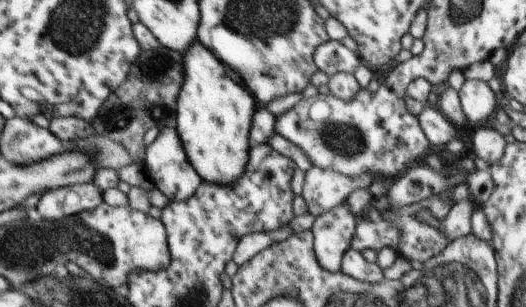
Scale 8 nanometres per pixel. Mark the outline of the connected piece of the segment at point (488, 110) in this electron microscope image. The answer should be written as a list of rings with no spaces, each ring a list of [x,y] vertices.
[[[467,79],[458,94],[470,126],[485,122],[499,104],[499,98],[495,97],[499,94],[479,79]]]

